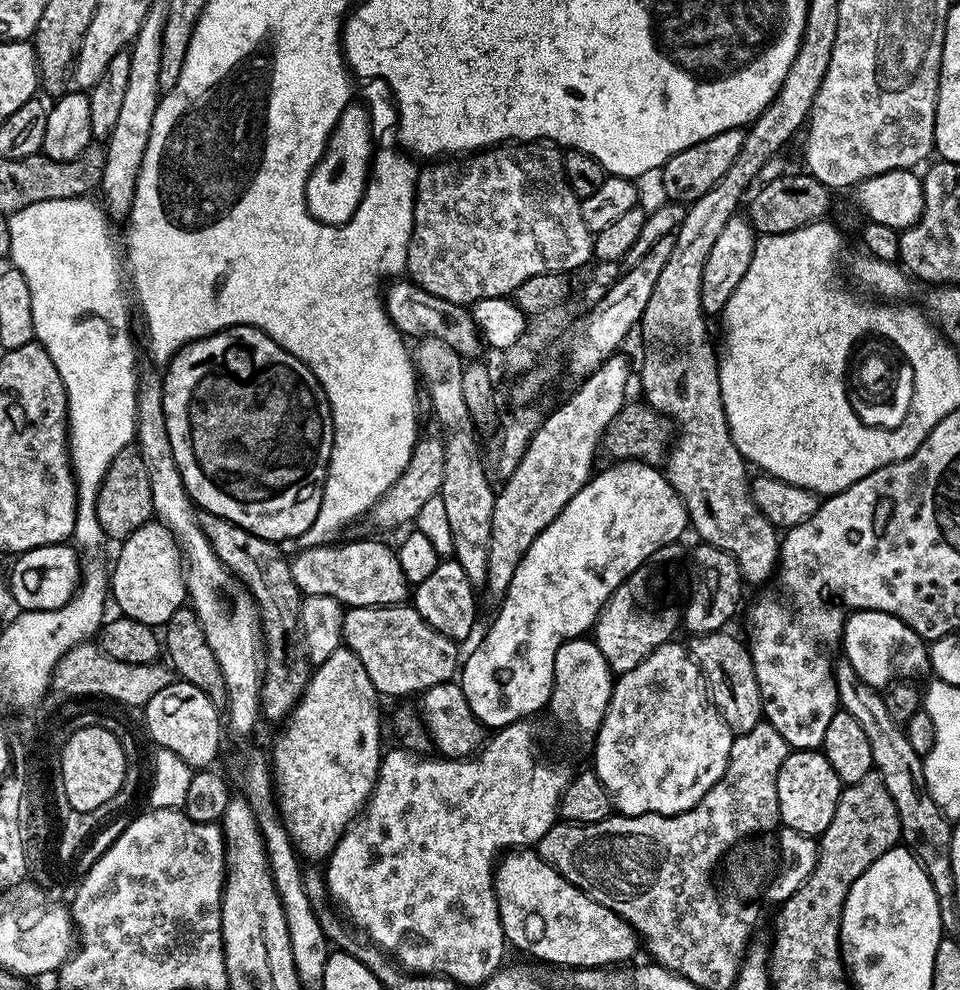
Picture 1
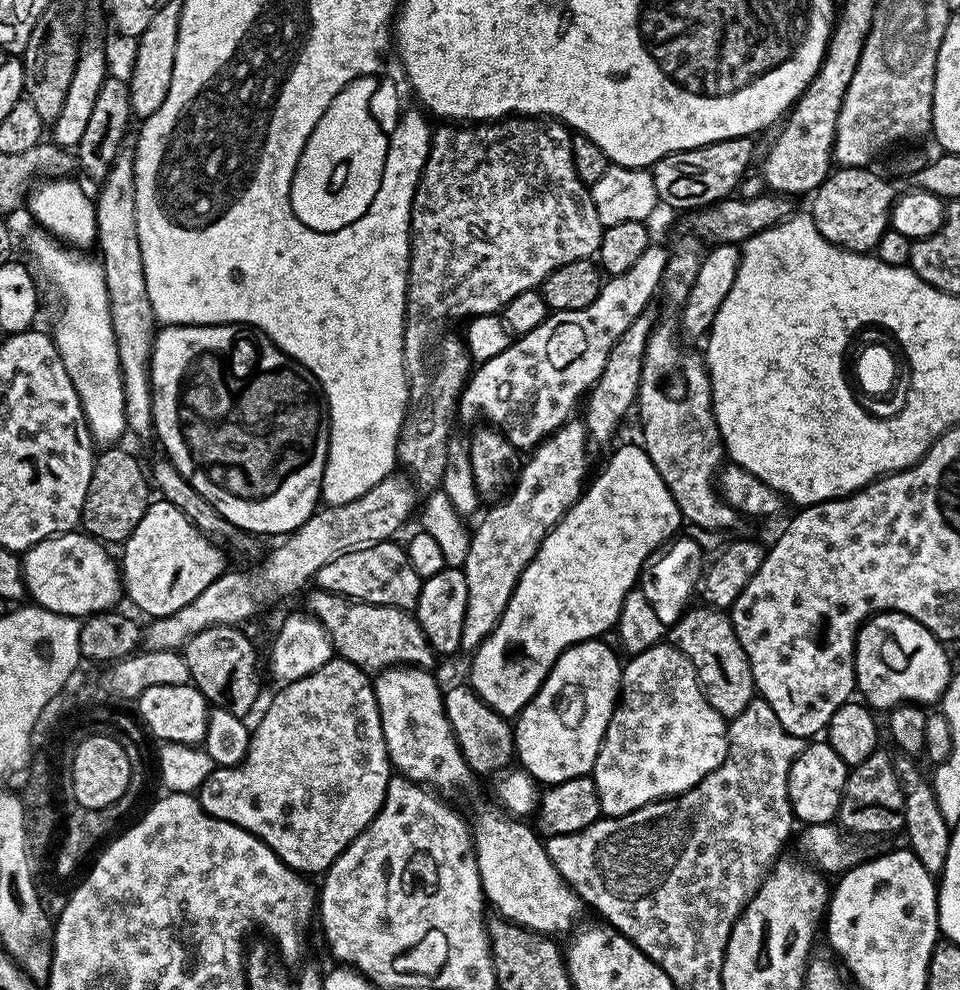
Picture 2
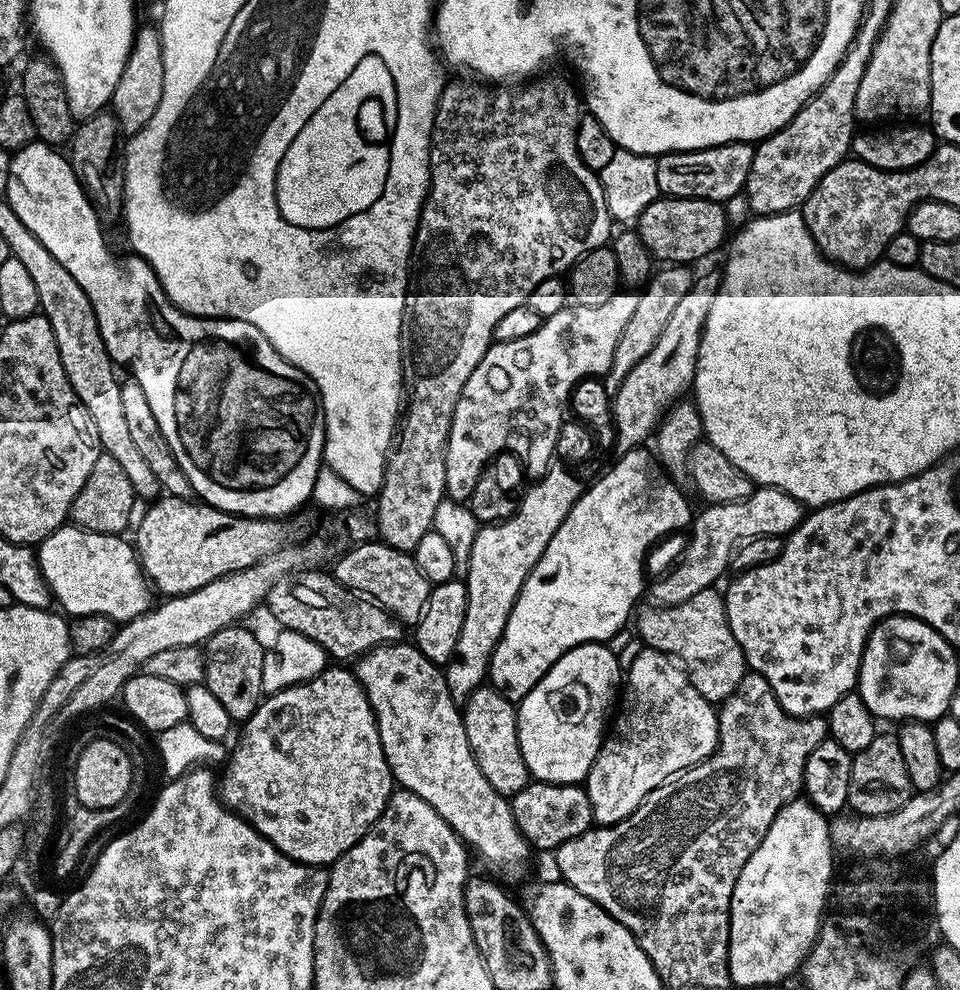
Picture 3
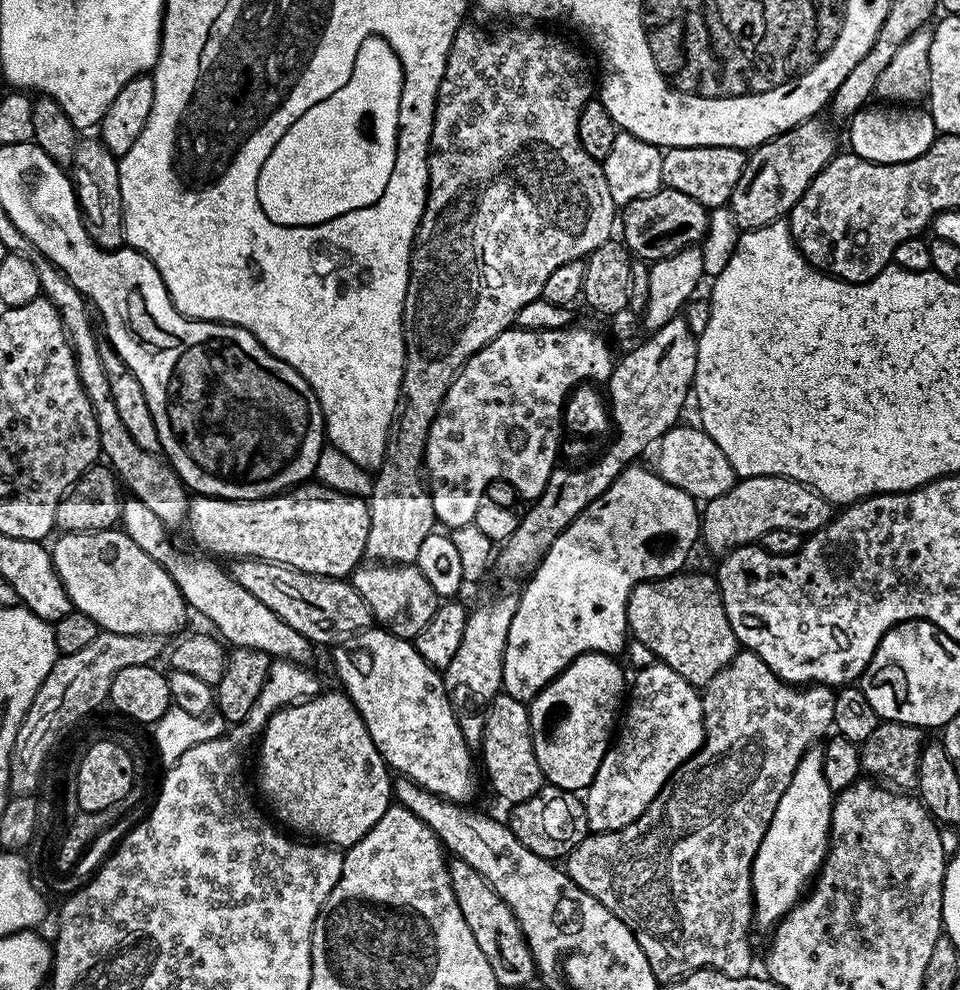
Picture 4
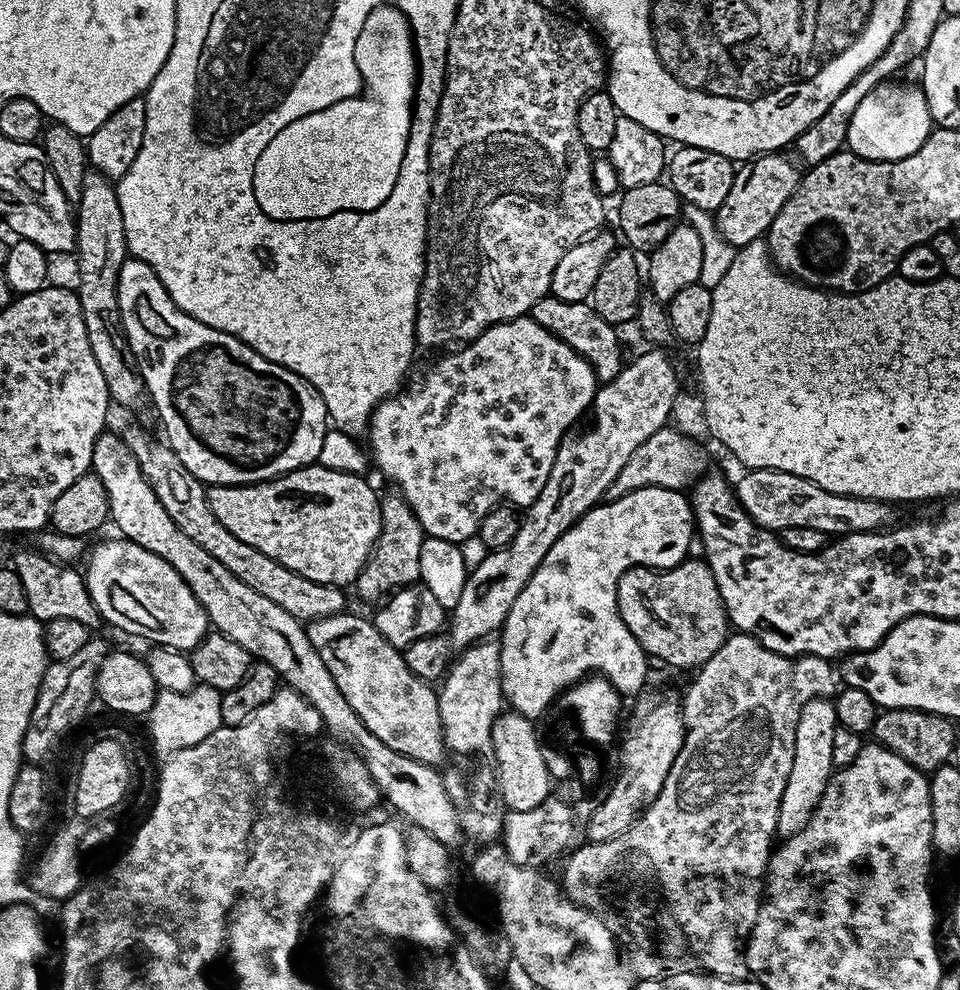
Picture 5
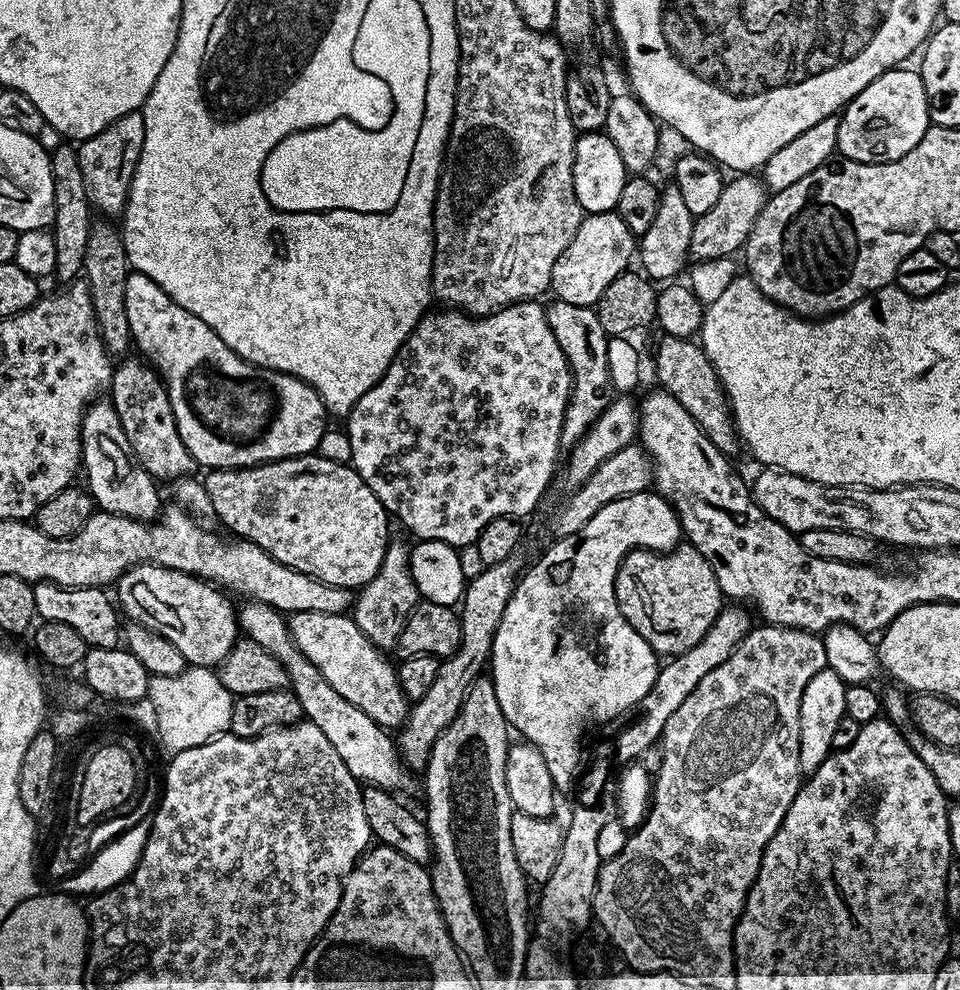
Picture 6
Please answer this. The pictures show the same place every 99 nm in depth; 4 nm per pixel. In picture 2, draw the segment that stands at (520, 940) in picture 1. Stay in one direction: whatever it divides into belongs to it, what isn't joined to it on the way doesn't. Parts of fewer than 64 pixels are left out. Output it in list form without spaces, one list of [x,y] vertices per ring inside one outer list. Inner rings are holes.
[[[492,804],[478,805],[476,813],[470,816],[472,846],[476,849],[485,901],[491,907],[493,904],[503,919],[530,932],[539,932],[549,938],[559,937],[559,932],[571,933],[577,927],[576,919],[582,909],[580,895],[560,877],[537,829]]]

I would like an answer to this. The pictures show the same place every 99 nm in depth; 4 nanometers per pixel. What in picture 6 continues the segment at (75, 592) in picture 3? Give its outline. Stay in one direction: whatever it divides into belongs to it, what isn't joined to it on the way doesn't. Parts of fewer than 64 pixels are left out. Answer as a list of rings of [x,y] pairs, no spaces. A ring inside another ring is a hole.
[[[133,564],[114,585],[119,611],[172,642],[192,666],[218,666],[236,644],[238,612],[227,598],[219,587],[198,576],[157,564]]]

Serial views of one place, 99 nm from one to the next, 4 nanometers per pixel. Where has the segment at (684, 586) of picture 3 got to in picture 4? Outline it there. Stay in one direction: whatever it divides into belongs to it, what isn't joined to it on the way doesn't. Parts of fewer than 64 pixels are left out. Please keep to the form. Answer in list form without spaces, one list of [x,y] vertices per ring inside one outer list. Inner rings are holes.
[[[745,476],[737,479],[729,492],[707,501],[702,508],[702,544],[716,558],[723,557],[741,544],[759,541],[766,530],[794,530],[816,534],[827,529],[834,515],[833,505],[808,487],[785,476]]]

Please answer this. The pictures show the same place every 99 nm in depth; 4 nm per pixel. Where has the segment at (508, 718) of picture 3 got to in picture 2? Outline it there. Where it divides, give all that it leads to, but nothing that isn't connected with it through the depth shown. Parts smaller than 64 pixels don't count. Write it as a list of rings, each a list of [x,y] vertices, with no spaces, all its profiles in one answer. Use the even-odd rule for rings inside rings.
[[[467,683],[456,684],[444,692],[444,709],[458,746],[473,773],[496,772],[500,774],[514,760],[514,728],[505,717],[499,716],[490,706],[480,701],[480,695]]]

